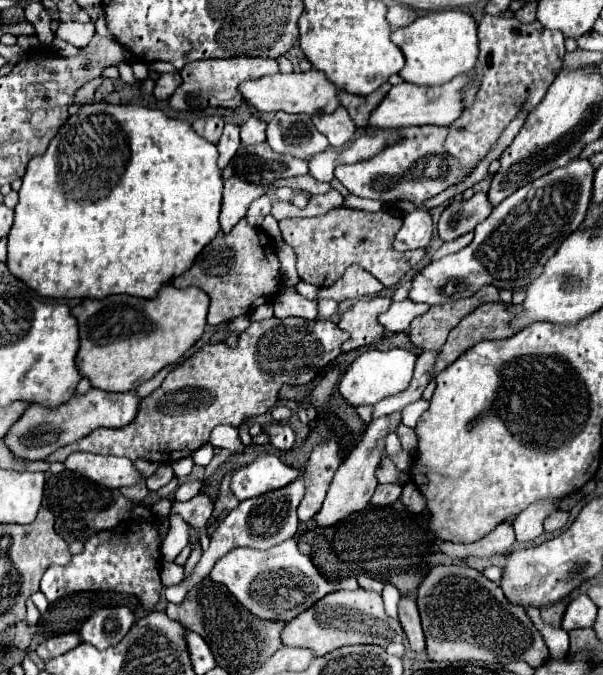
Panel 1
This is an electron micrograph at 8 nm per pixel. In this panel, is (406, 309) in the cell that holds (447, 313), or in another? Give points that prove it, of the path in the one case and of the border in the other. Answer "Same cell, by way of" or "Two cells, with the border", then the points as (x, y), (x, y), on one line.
Two cells, with the border (407, 332), (409, 330), (410, 324), (412, 323), (412, 320), (414, 320), (415, 317), (422, 316), (422, 314), (425, 314), (431, 308), (431, 305)

